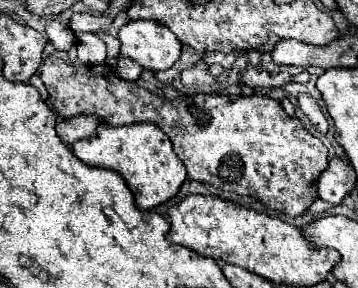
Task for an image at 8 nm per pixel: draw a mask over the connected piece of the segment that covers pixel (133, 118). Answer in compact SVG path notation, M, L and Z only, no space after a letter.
M46 57L42 63L40 77L48 89L50 105L64 117L76 115L96 115L102 123L112 127L134 125L134 123L154 123L160 127L172 141L174 153L180 157L188 171L188 179L214 185L222 191L232 191L238 195L250 195L258 199L268 209L282 213L286 217L302 215L316 199L312 183L328 167L328 149L326 145L310 135L296 117L290 117L280 101L266 95L186 95L178 101L168 101L158 95L152 95L136 83L122 81L108 65L82 65L74 67L62 59Z

